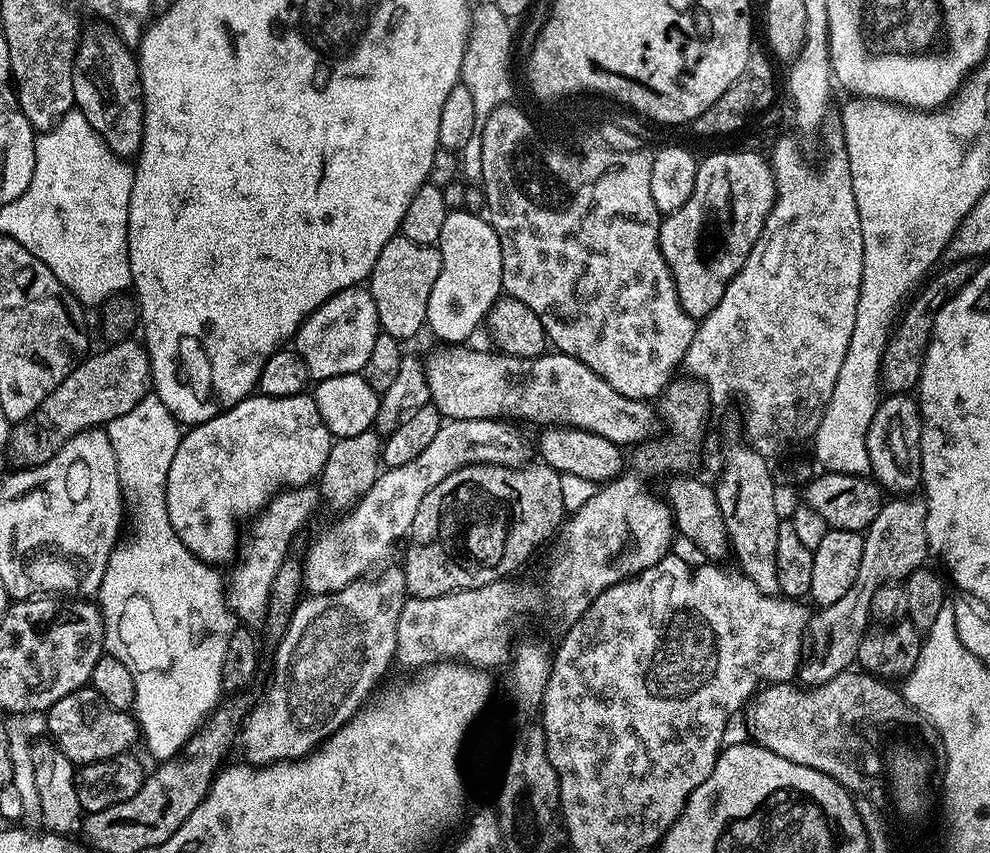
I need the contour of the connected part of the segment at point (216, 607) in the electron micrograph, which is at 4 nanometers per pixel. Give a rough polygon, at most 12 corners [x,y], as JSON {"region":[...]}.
{"region":[[156,395],[106,431],[132,541],[98,607],[154,761],[221,703],[234,617],[170,526],[181,425]]}

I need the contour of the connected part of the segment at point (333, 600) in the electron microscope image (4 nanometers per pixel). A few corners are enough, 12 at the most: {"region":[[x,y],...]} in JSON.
{"region":[[403,571],[301,599],[243,721],[302,760],[393,667]]}

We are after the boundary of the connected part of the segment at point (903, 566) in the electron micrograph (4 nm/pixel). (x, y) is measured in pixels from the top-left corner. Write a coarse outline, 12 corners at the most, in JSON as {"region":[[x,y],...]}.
{"region":[[881,503],[850,590],[811,613],[801,685],[856,664],[872,599],[929,559],[928,507]]}

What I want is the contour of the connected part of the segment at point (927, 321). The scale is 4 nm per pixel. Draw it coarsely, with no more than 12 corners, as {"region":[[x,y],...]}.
{"region":[[971,259],[937,271],[903,309],[880,363],[885,393],[919,385],[932,323]]}

